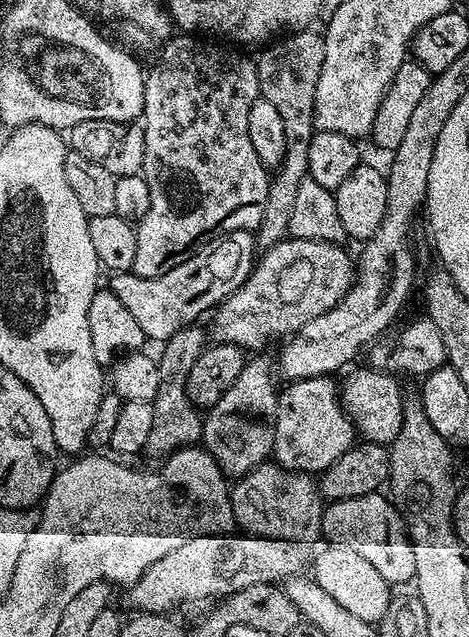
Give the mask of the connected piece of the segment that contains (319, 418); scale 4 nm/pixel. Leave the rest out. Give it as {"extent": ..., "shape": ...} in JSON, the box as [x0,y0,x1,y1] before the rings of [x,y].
{"extent":[271,376,357,476],"shape":[[[331,376],[322,378],[303,378],[300,382],[291,382],[279,390],[279,403],[275,413],[275,435],[271,449],[274,461],[287,470],[297,470],[308,476],[322,475],[346,450],[357,442],[354,422],[347,416],[341,401],[341,390]]]}

